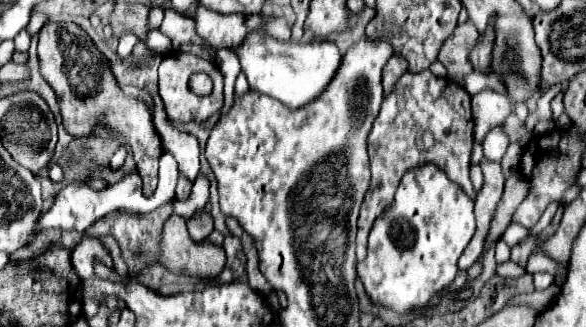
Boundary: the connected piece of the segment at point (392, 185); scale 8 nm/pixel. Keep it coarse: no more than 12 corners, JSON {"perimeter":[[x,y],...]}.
{"perimeter":[[405,72],[369,134],[357,260],[409,168],[435,164],[474,201],[471,96]]}

